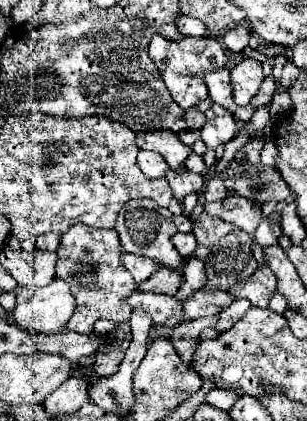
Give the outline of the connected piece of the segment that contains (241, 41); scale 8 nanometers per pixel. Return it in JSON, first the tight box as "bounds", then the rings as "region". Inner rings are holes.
{"bounds":[221,24,249,52],"region":[[[239,24],[239,26],[235,26],[235,28],[231,28],[231,30],[227,30],[223,36],[221,36],[221,42],[225,44],[225,48],[227,50],[231,50],[231,52],[241,52],[247,44],[249,44],[249,28],[247,26],[243,26],[243,24]]]}

